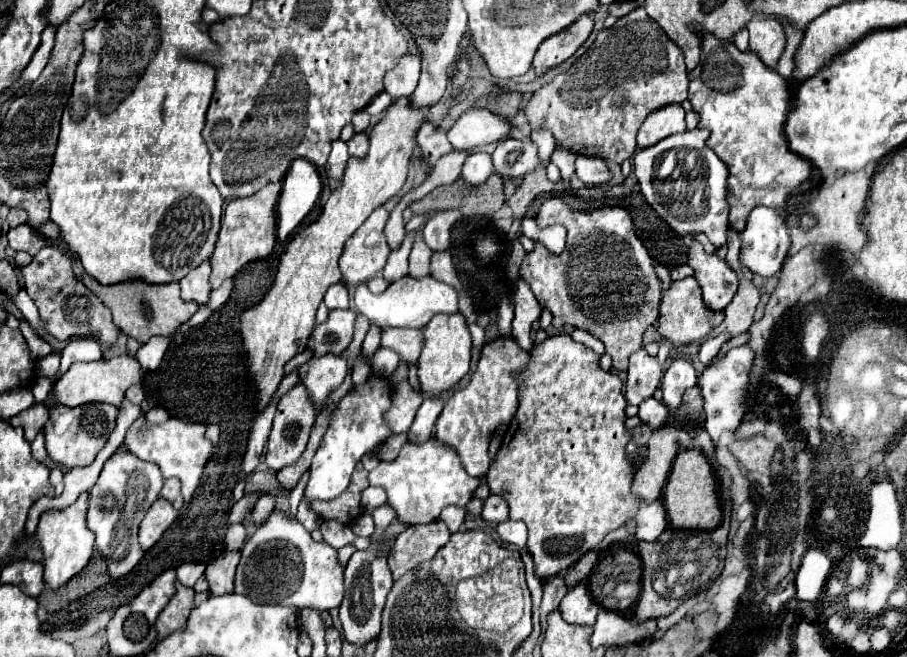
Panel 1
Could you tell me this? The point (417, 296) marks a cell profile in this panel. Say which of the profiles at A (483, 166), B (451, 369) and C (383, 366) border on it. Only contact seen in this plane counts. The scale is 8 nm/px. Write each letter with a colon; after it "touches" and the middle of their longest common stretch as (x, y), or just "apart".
A: apart
B: touches (437, 314)
C: apart

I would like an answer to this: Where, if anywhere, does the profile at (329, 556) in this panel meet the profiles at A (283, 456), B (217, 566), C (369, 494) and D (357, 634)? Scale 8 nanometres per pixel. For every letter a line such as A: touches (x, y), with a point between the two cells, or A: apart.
A: apart
B: touches (236, 569)
C: apart
D: touches (343, 586)

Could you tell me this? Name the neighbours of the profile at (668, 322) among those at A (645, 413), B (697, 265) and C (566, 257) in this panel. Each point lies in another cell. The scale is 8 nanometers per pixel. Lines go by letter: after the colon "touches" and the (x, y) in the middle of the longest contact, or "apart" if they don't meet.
A: apart
B: touches (702, 296)
C: touches (659, 307)

